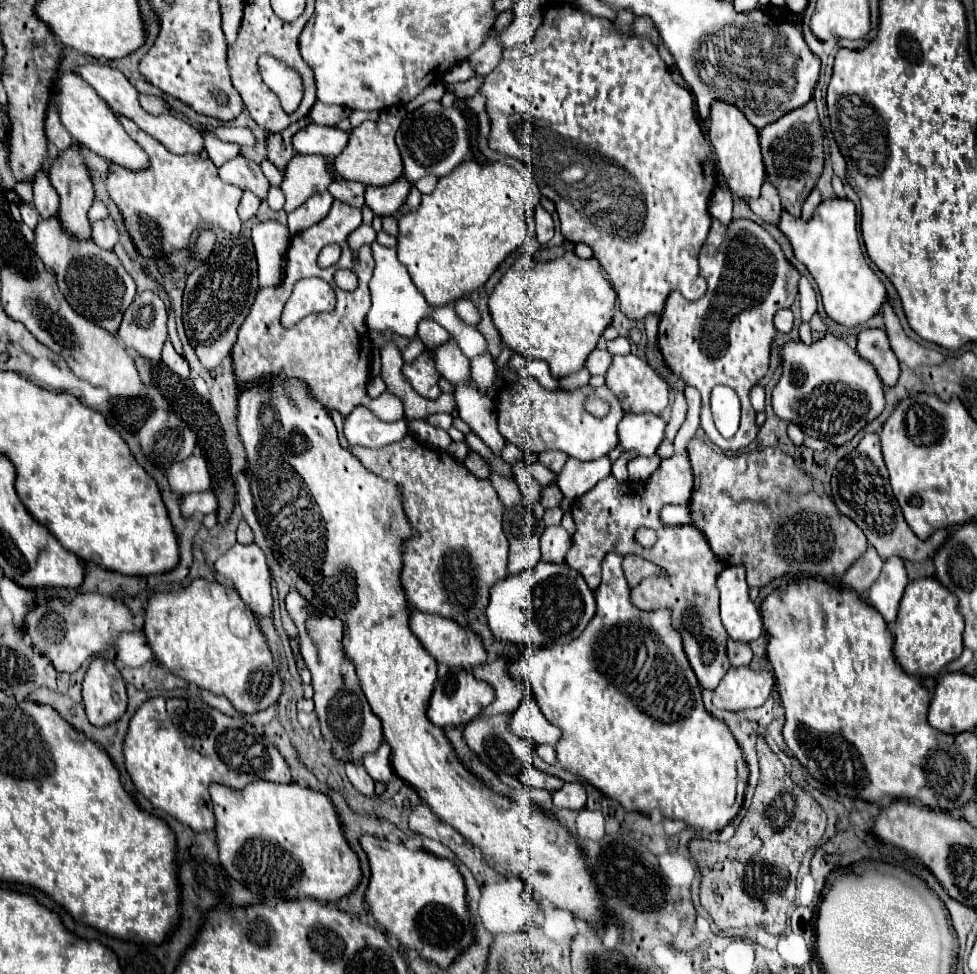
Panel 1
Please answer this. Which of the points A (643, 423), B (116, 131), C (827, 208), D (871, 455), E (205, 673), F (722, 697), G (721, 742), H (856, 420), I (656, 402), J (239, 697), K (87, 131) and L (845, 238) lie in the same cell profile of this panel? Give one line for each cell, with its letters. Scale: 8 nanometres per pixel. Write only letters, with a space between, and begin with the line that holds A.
A
B K
C L
D
E J
F
G
H
I

